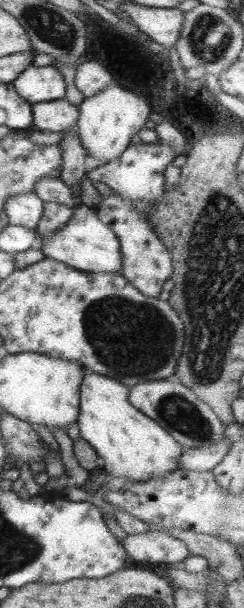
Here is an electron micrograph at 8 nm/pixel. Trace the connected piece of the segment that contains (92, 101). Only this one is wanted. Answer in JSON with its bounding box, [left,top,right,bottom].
[77,81,153,165]

